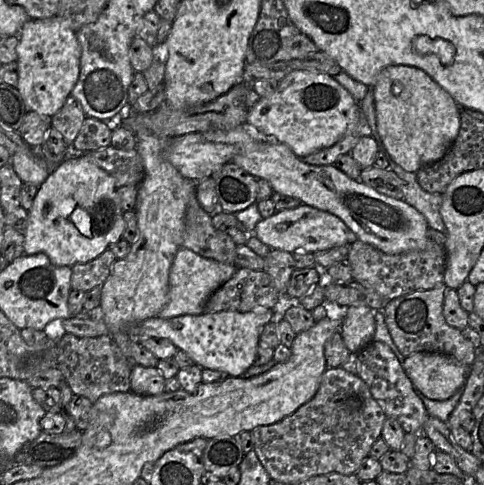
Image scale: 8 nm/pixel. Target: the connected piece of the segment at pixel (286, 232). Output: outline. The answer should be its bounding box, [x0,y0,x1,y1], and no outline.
[252,204,357,253]

